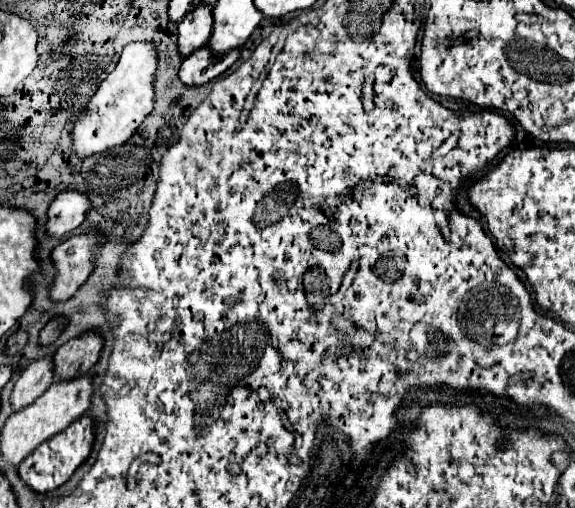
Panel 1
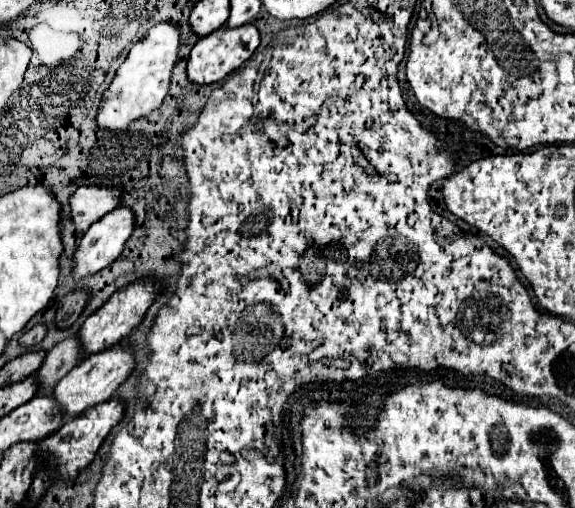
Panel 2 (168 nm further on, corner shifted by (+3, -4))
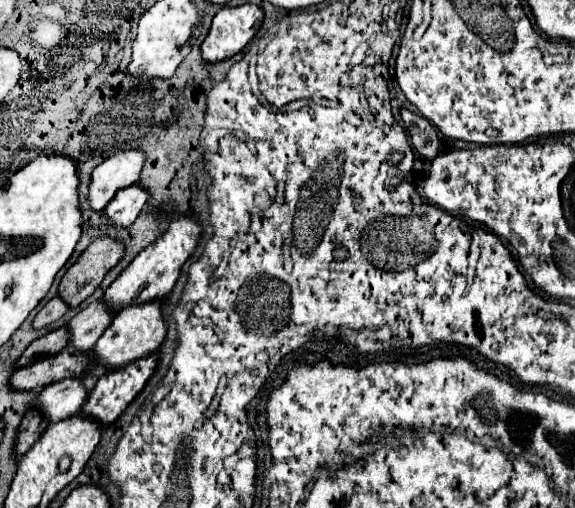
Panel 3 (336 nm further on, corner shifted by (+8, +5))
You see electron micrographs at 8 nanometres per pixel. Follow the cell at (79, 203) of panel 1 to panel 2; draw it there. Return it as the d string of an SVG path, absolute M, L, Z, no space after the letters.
M83 185L71 197L71 213L77 231L87 231L105 213L117 207L121 189L117 185Z

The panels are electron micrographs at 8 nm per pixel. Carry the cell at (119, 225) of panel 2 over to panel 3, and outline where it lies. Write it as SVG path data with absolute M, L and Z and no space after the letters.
M128 186L124 190L120 190L114 200L104 208L104 218L114 222L116 226L128 228L140 214L140 210L144 208L148 200L148 194L144 192L144 188L140 186Z

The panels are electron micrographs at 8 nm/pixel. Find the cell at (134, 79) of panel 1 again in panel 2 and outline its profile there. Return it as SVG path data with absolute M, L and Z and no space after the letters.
M163 21L153 25L145 39L137 41L129 57L123 61L123 65L117 69L117 75L109 89L103 93L97 123L99 127L107 127L111 131L121 131L125 129L131 121L149 115L153 109L157 109L163 99L169 93L169 83L171 83L171 71L173 65L177 65L179 57L179 29L171 21Z

